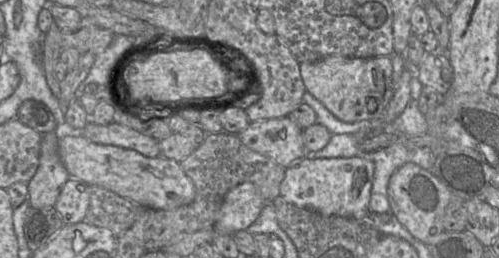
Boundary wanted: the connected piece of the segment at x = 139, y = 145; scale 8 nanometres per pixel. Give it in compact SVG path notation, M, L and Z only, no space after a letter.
M89 116L81 134L94 143L135 150L146 157L161 155L158 140L117 122L98 125L90 122Z

